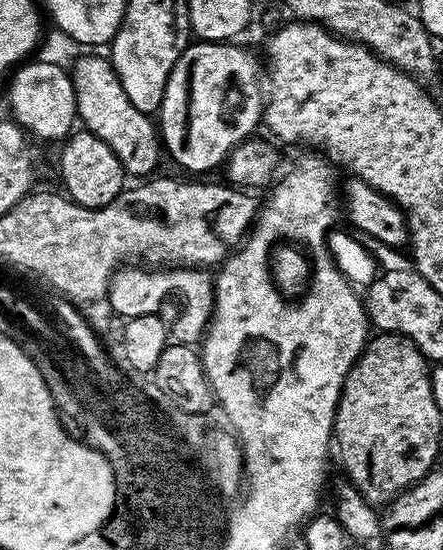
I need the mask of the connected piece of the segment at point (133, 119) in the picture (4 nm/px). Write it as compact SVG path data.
M82 54L71 65L71 75L75 90L75 102L77 103L77 113L80 123L85 124L84 127L91 134L95 134L103 142L107 142L107 146L111 146L111 150L115 154L115 158L119 158L121 169L125 171L126 177L145 176L141 178L149 178L154 175L153 172L157 168L157 163L163 157L163 144L159 139L158 129L155 127L148 115L139 110L135 110L135 106L131 106L131 98L127 98L127 90L123 90L123 86L119 82L117 72L113 69L112 59L101 56L88 56Z

